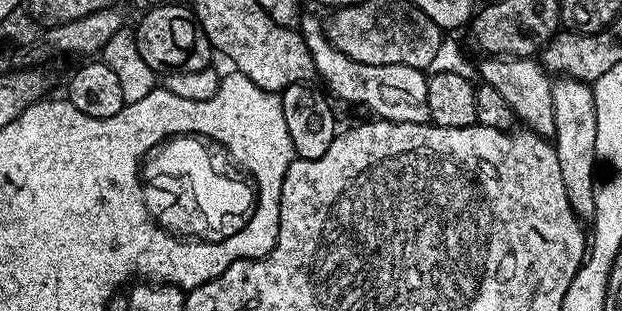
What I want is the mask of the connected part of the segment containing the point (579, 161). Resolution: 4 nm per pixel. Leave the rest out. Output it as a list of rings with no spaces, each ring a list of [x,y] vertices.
[[[559,76],[553,81],[551,86],[552,105],[555,110],[555,132],[552,137],[552,143],[556,150],[556,158],[560,158],[560,175],[564,178],[564,190],[568,193],[568,202],[572,204],[572,210],[583,221],[590,222],[594,219],[594,182],[596,179],[596,165],[598,159],[596,158],[596,106],[594,105],[594,89],[587,81],[577,80],[571,76]]]

